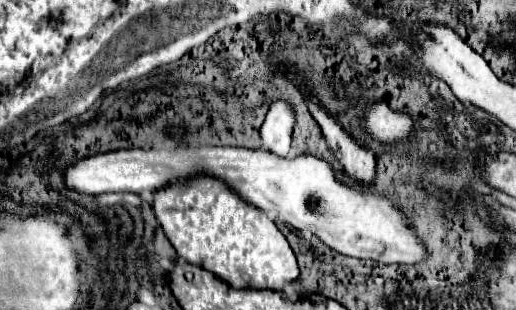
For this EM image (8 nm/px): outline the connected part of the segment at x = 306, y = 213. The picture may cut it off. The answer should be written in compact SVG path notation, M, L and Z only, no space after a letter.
M161 147L161 149L119 149L109 153L91 155L87 159L77 161L75 165L67 167L65 181L69 187L73 187L79 193L89 193L94 196L97 204L118 204L127 210L132 210L132 196L136 196L137 202L142 205L140 196L135 193L151 191L157 193L159 189L195 179L199 175L209 175L219 181L223 181L227 187L231 187L243 201L249 205L263 209L263 211L277 211L291 229L297 231L311 231L317 235L325 245L331 249L359 257L359 259L375 259L385 263L417 263L425 259L425 247L421 245L421 239L413 229L407 227L405 215L383 195L377 195L371 189L355 189L345 183L339 183L335 177L335 171L329 163L317 159L317 157L295 157L295 159L281 159L273 153L265 153L261 149L243 149L243 147Z

